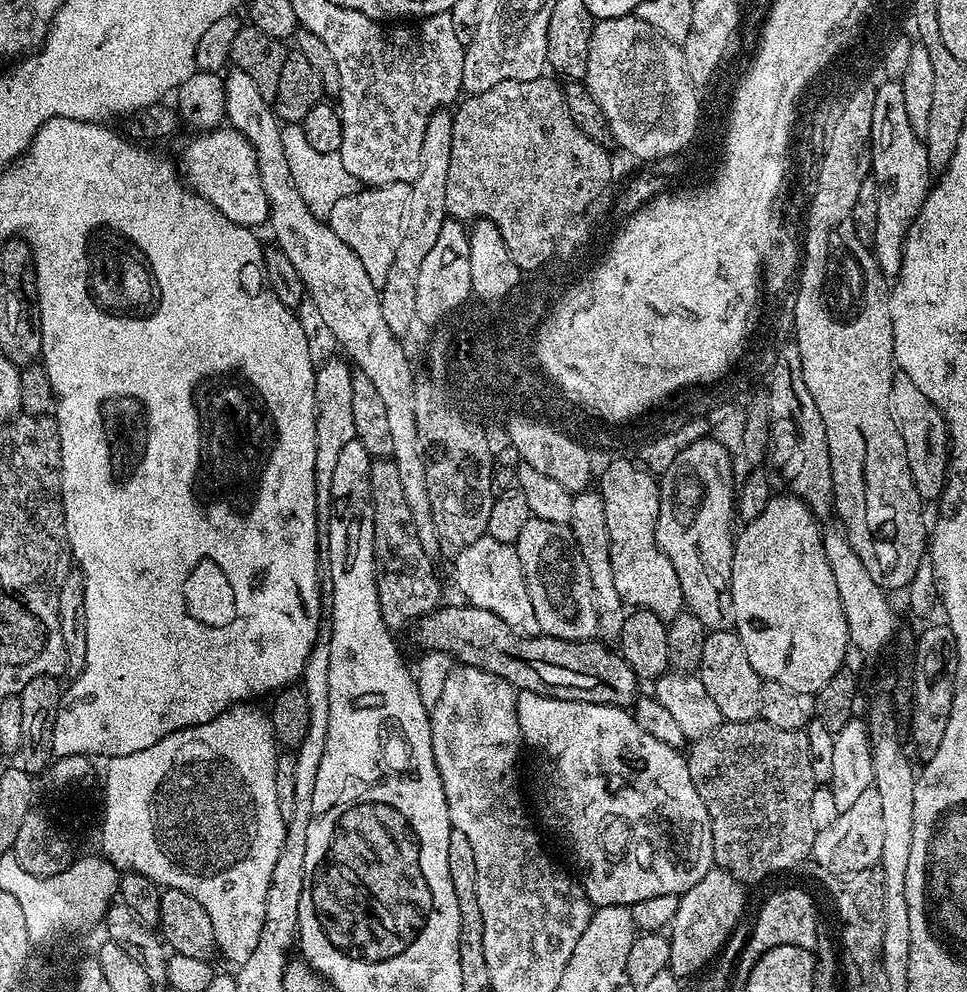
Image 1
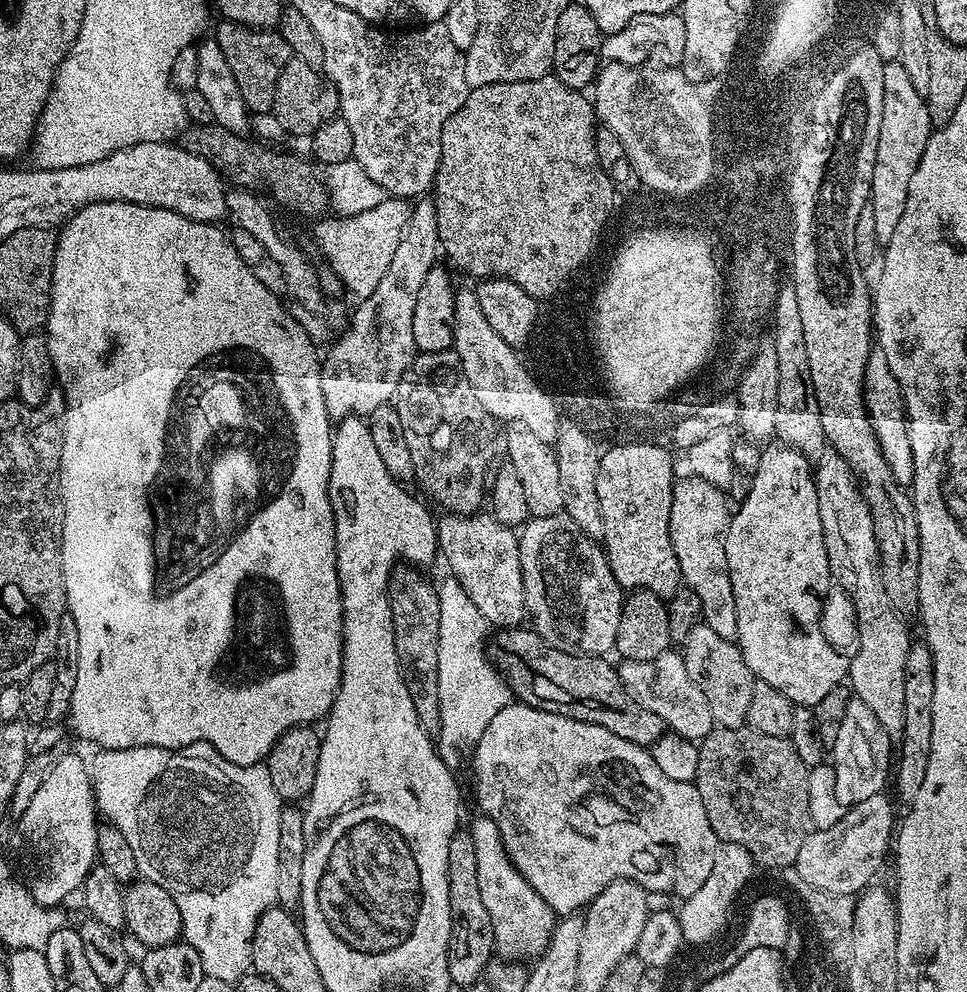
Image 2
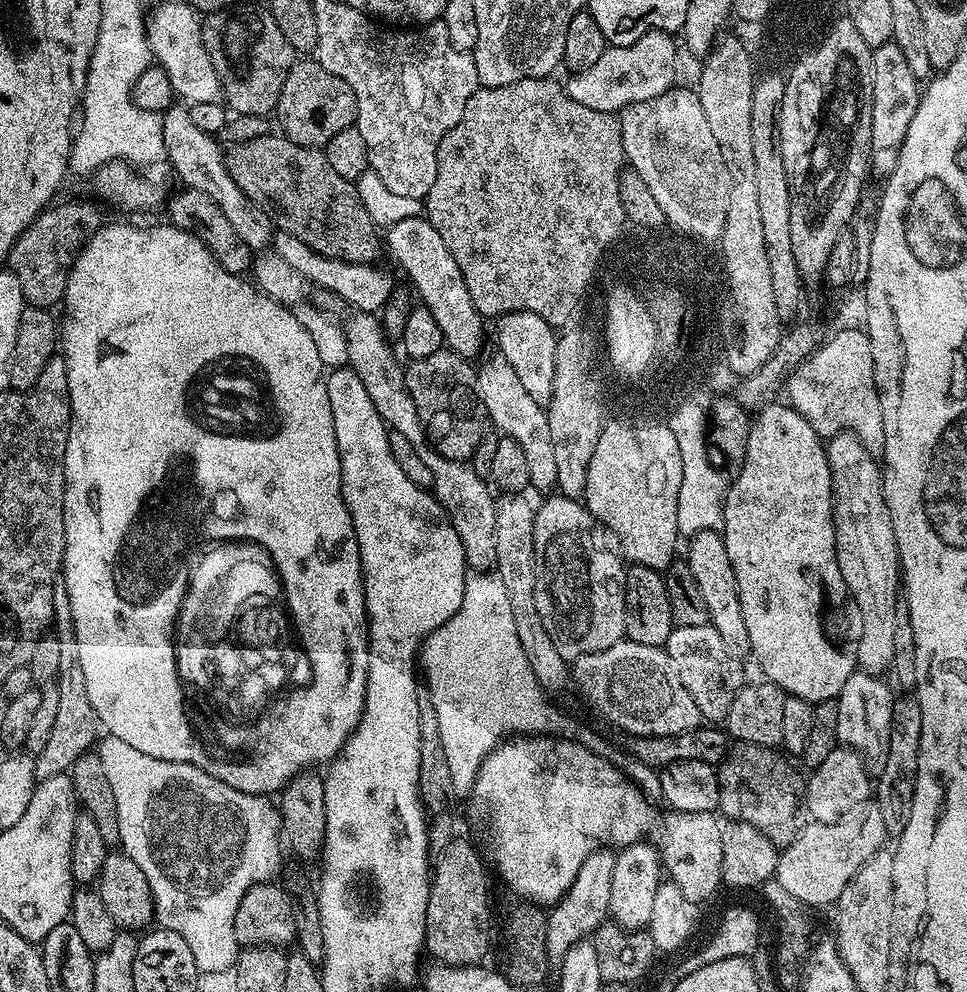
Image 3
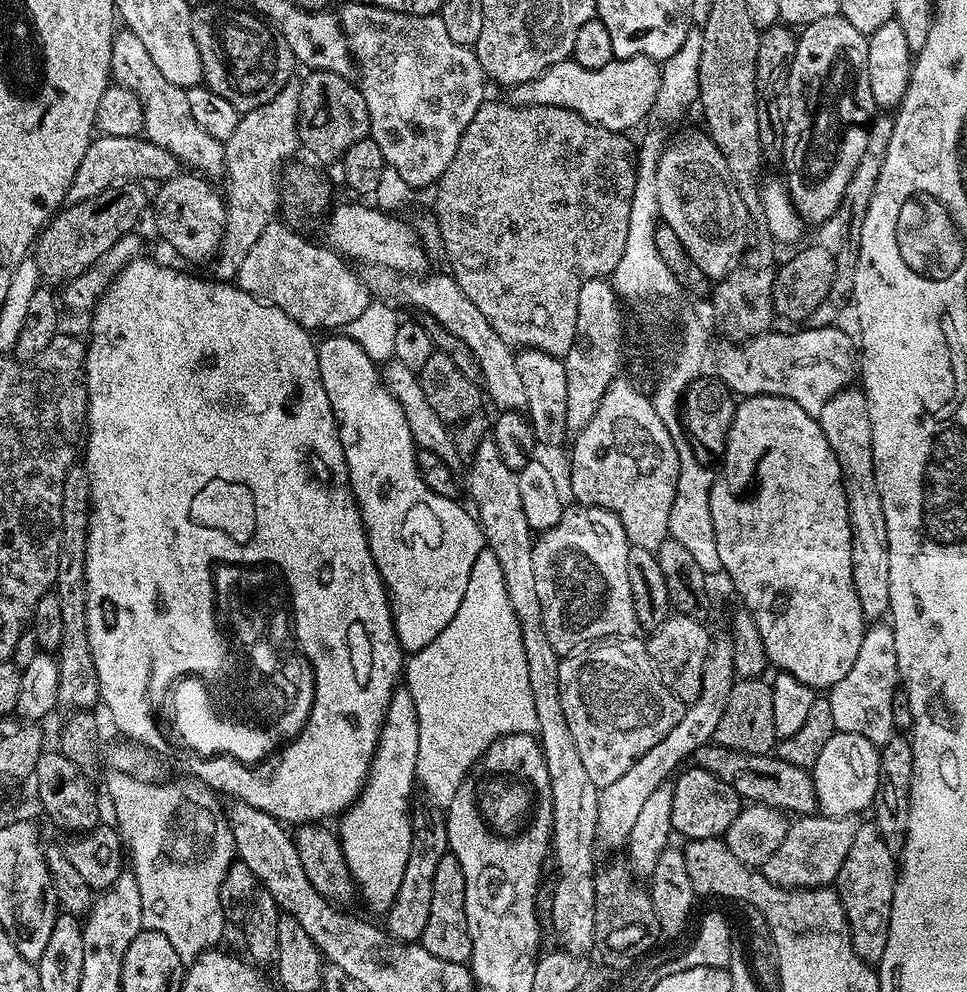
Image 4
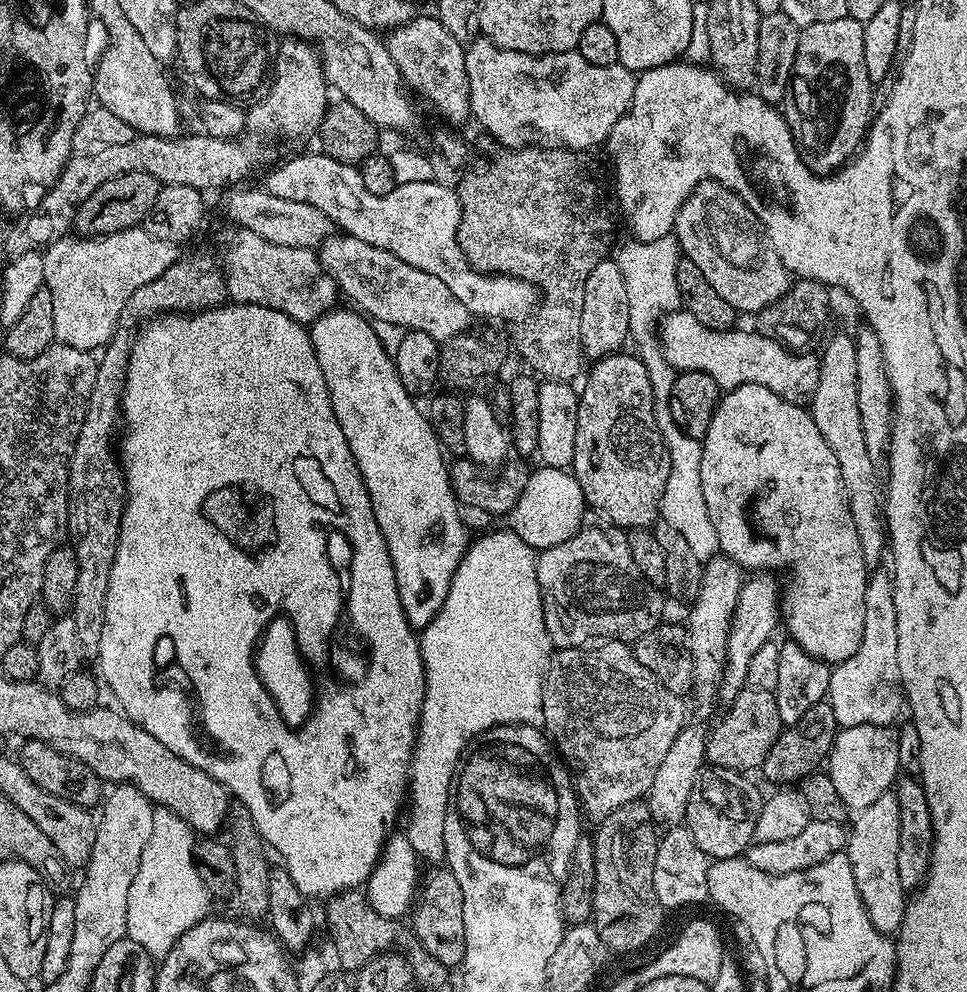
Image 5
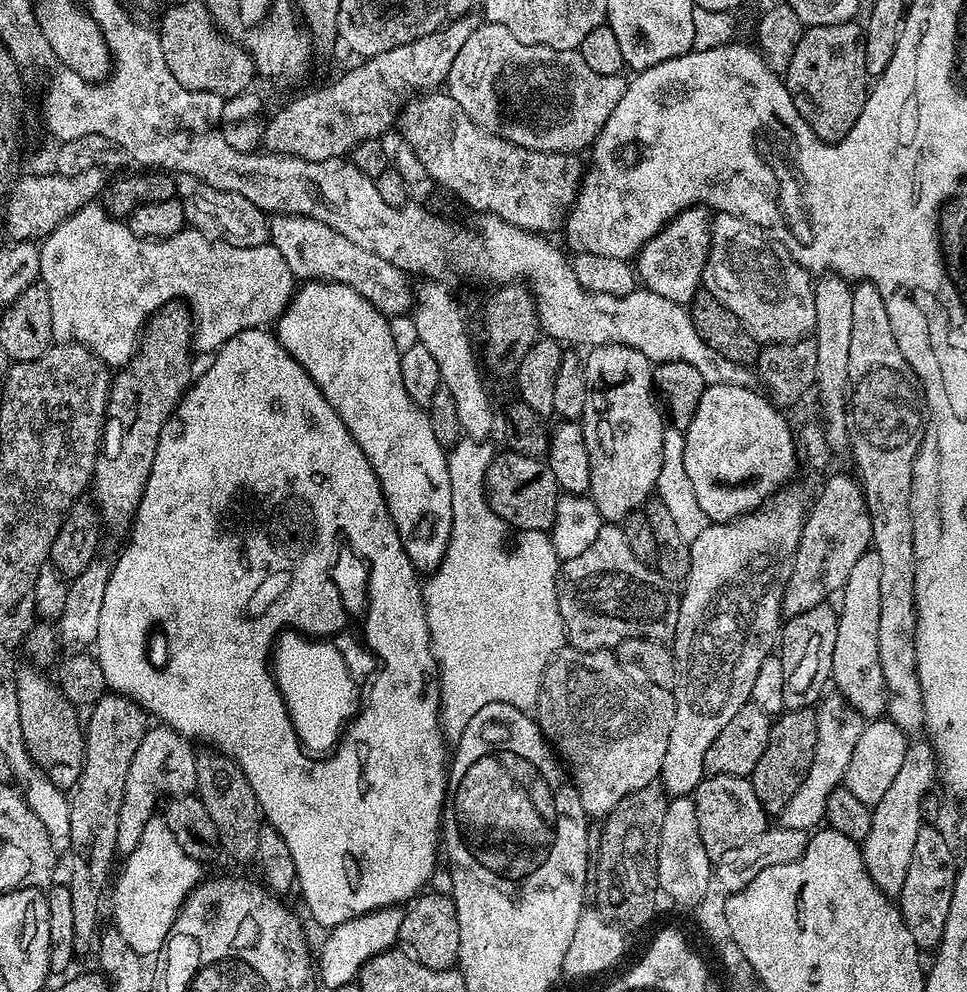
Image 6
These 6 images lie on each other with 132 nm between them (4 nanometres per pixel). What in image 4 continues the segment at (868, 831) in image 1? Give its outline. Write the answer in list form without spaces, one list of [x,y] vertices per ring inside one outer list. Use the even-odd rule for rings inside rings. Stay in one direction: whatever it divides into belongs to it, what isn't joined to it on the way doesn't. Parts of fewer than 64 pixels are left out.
[[[802,816],[788,825],[782,846],[770,854],[762,866],[765,878],[779,888],[826,888],[835,885],[836,876],[850,854],[850,846],[856,841],[857,821],[850,816]]]

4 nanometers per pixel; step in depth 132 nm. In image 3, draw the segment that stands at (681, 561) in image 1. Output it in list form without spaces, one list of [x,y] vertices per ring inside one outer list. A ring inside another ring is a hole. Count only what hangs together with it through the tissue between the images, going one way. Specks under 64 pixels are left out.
[[[716,530],[699,532],[697,536],[691,537],[687,544],[686,559],[691,572],[694,573],[694,579],[698,581],[702,598],[706,601],[708,623],[714,630],[718,630],[718,635],[722,637],[722,642],[726,642],[726,650],[730,650],[730,654],[741,658],[747,657],[752,650],[750,634],[746,630],[746,622],[742,622],[742,602],[738,602],[738,582],[734,578],[734,566],[730,566],[730,554],[726,554],[723,535]]]

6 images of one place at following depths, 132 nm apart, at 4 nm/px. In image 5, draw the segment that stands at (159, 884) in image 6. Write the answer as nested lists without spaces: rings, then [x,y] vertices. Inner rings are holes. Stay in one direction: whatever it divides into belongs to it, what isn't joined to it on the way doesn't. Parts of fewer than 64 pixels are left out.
[[[156,808],[154,830],[150,834],[150,842],[146,842],[146,850],[142,850],[138,874],[134,874],[134,886],[130,886],[126,904],[127,939],[135,942],[139,948],[144,949],[145,953],[153,958],[167,956],[170,949],[178,942],[178,938],[186,934],[186,930],[194,927],[199,920],[209,919],[210,897],[200,877],[196,856],[197,847],[197,837],[185,820],[178,818],[168,808]]]

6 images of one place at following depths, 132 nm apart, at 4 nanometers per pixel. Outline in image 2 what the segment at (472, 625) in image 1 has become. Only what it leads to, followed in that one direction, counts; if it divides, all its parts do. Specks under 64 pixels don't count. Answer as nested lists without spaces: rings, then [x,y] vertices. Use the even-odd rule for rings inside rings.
[[[517,626],[497,631],[487,641],[486,651],[488,659],[500,673],[500,677],[508,684],[509,693],[521,704],[529,704],[538,710],[550,710],[554,714],[562,714],[566,718],[574,718],[578,722],[606,726],[606,730],[618,734],[618,738],[626,738],[626,742],[634,742],[642,748],[651,749],[652,745],[658,742],[658,738],[664,736],[666,731],[664,720],[658,718],[658,714],[643,708],[625,690],[624,684],[620,680],[619,671],[615,667],[611,668],[604,656],[566,654],[562,650],[550,646],[550,642],[546,642],[528,626]]]

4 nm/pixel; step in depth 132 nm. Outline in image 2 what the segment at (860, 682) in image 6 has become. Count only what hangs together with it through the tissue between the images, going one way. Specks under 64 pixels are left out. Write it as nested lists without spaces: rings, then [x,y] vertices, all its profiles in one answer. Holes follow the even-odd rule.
[[[855,698],[849,699],[848,705],[846,706],[846,718],[842,718],[842,726],[838,726],[838,738],[834,738],[834,742],[830,745],[830,763],[834,770],[834,794],[838,794],[838,802],[846,808],[857,805],[858,802],[863,802],[865,798],[874,798],[874,794],[885,791],[886,786],[884,786],[884,783],[887,780],[889,783],[890,769],[894,764],[894,741],[886,730],[882,730],[882,722],[878,722],[878,718],[874,718],[874,710],[870,710],[870,706],[866,706],[866,702]]]

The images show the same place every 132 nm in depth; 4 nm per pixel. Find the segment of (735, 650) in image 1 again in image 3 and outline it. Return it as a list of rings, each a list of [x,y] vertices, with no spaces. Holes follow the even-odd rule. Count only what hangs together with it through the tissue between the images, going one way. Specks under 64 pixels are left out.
[[[711,624],[702,626],[675,625],[666,645],[668,657],[676,668],[678,678],[682,678],[682,686],[690,690],[690,698],[694,698],[694,706],[698,706],[701,717],[708,722],[724,722],[728,719],[730,702],[738,694],[738,690],[746,683],[741,657],[730,654],[726,650],[726,642],[718,635]]]

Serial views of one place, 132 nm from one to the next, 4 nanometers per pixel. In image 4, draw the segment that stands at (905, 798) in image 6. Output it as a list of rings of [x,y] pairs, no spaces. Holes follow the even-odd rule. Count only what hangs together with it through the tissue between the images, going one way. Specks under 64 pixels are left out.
[[[872,822],[861,823],[856,829],[854,846],[850,846],[846,862],[842,862],[842,870],[836,876],[834,887],[846,910],[852,945],[858,956],[873,966],[879,965],[882,954],[886,954],[890,910],[897,879],[897,857],[886,846],[880,829]]]

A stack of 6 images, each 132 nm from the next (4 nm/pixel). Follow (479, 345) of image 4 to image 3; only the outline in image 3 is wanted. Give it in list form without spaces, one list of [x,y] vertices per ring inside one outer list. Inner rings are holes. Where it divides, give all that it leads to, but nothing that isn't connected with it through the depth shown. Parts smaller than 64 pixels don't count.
[[[493,354],[484,365],[476,368],[476,389],[491,427],[501,437],[518,442],[522,446],[526,462],[530,469],[530,485],[533,489],[548,494],[556,488],[558,469],[554,459],[554,442],[550,442],[550,422],[545,405],[534,402],[530,394],[526,394],[522,382],[518,382],[518,374],[510,367],[510,362],[499,354]]]

